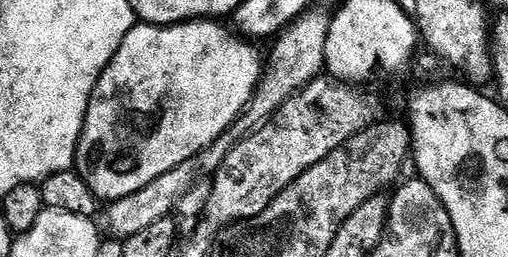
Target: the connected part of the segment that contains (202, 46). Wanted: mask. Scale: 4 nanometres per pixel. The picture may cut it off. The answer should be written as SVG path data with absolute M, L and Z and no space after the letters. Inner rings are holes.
M214 19L194 20L185 24L173 24L170 28L158 28L155 24L136 23L129 30L129 34L121 42L117 54L109 62L107 69L101 74L93 94L89 98L89 106L85 114L83 132L79 136L79 144L75 148L74 171L89 186L91 182L91 168L99 158L99 152L103 150L101 136L107 132L105 128L97 128L105 118L101 114L105 98L109 94L141 94L141 114L145 116L159 116L161 120L161 132L155 134L149 148L155 148L157 154L145 156L151 164L157 166L141 166L141 182L131 182L131 196L137 194L145 186L154 184L156 180L162 180L172 172L181 162L193 158L201 150L213 146L217 138L221 138L235 125L236 120L247 108L247 103L253 98L256 88L265 75L265 64L259 61L259 52L242 35L234 36L227 28L222 28L222 23Z

